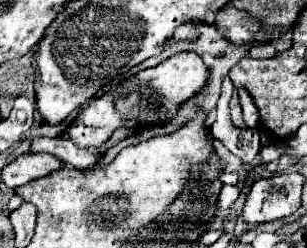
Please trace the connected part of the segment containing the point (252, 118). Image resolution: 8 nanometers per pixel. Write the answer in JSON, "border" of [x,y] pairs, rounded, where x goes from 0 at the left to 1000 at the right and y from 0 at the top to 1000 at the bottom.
{"border":[[[775,359],[775,391],[782,391],[782,423],[788,423],[788,472],[795,500],[811,516],[840,508],[840,448],[827,407],[814,407],[814,375],[801,375],[801,359]]]}

